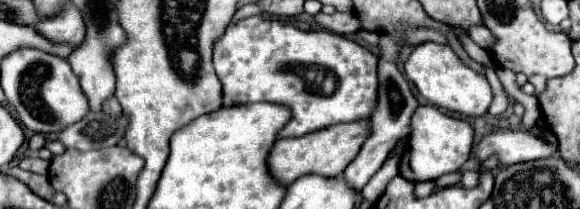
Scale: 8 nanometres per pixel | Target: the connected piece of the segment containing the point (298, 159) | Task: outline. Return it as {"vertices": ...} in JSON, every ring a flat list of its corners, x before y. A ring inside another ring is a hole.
{"vertices":[[354,122,354,124,336,124,320,132,310,132,300,138,292,140,276,140,266,164,268,164,268,174,276,178,276,182,288,186,296,178,304,174,320,174,324,178,336,178,342,176,344,168,354,160,358,150,362,148,364,140,368,138,368,124,366,122]]}

